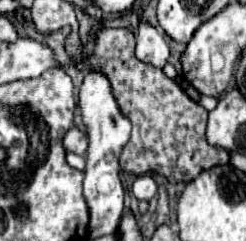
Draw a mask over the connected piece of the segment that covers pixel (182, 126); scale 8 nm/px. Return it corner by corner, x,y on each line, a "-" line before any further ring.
100,27
94,35
92,53
84,61
80,59
76,67
106,75
122,115
132,123
132,137
120,155
120,167
126,173
146,175
150,171
166,177
170,183
190,183
200,171
230,161
228,151
216,149
206,141
204,131
208,111
192,101
174,79
164,75
162,69
134,57
134,35
128,29

